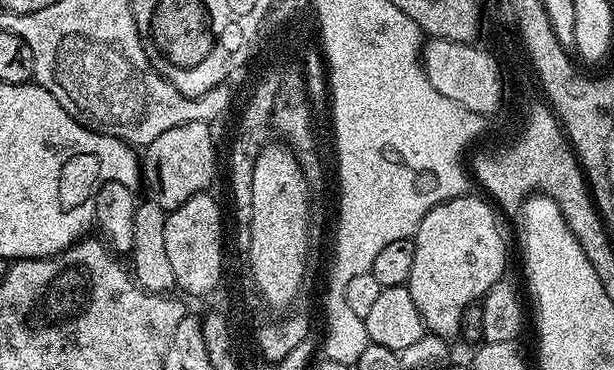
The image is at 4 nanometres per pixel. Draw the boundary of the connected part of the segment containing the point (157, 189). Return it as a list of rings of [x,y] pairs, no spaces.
[[[204,120],[195,122],[183,122],[183,126],[171,126],[171,130],[163,130],[155,142],[144,145],[143,148],[143,184],[149,187],[151,199],[168,214],[174,212],[187,198],[198,196],[206,191],[213,180],[213,175],[217,172],[217,148],[213,145],[213,132],[208,123]]]

